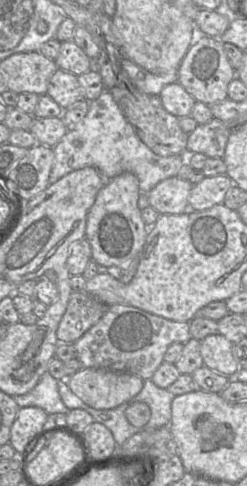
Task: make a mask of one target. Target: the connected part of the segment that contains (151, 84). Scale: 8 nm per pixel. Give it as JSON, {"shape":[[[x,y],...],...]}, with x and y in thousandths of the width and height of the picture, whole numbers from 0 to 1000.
{"shape":[[[498,117],[494,140],[510,146],[538,175],[595,193],[644,195],[672,175],[721,169],[721,142],[713,146],[619,152],[514,117]]]}

